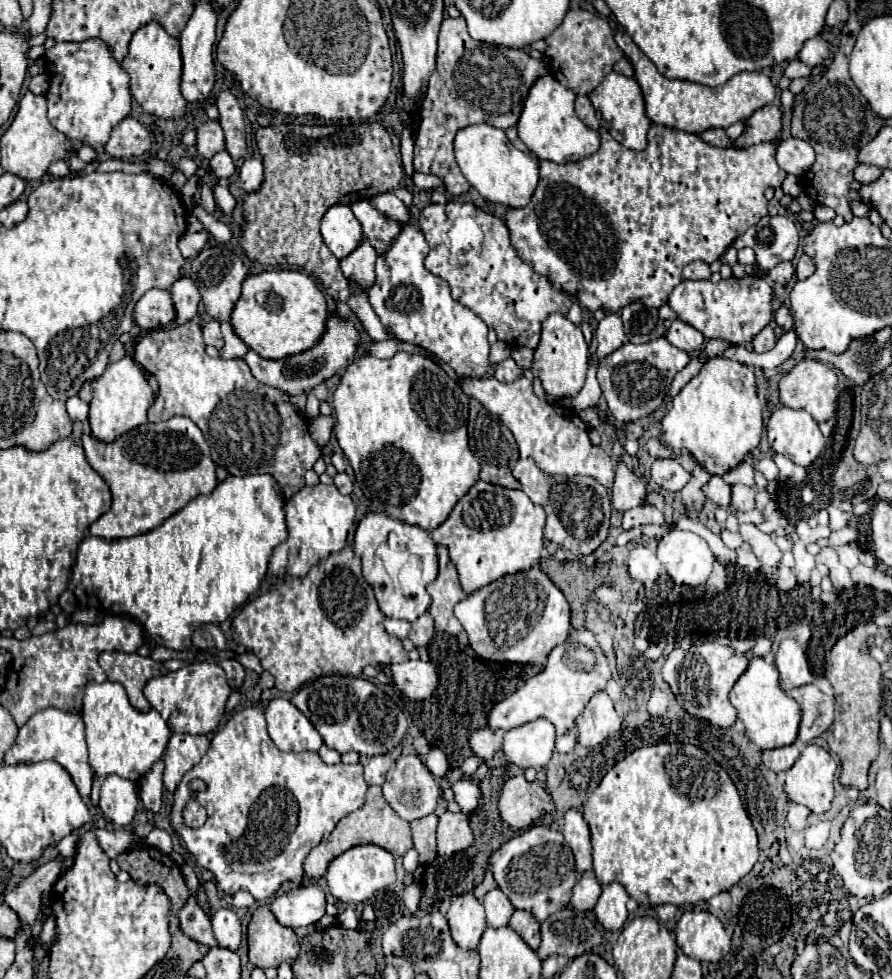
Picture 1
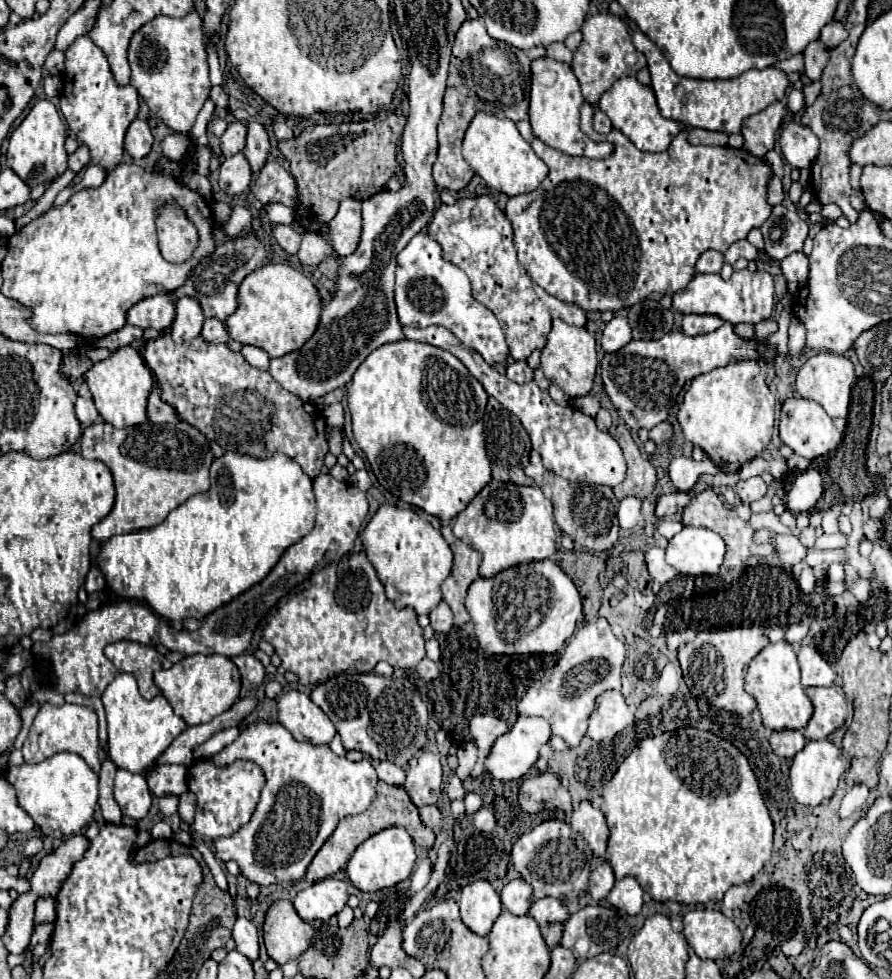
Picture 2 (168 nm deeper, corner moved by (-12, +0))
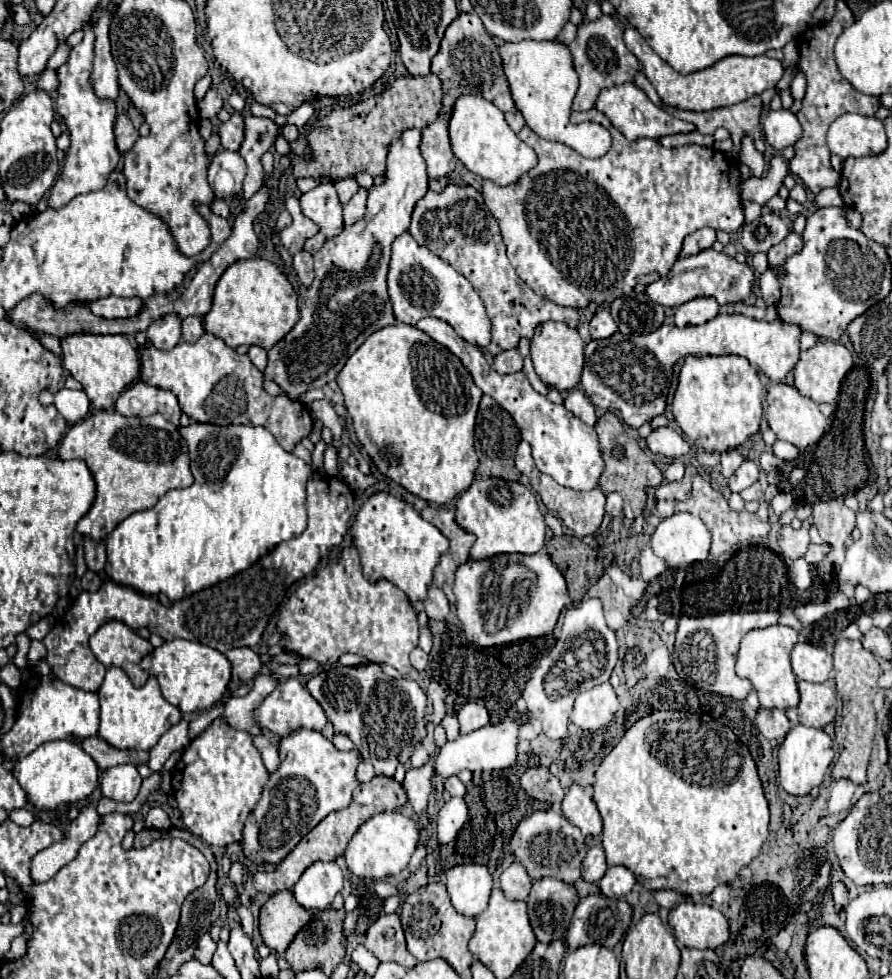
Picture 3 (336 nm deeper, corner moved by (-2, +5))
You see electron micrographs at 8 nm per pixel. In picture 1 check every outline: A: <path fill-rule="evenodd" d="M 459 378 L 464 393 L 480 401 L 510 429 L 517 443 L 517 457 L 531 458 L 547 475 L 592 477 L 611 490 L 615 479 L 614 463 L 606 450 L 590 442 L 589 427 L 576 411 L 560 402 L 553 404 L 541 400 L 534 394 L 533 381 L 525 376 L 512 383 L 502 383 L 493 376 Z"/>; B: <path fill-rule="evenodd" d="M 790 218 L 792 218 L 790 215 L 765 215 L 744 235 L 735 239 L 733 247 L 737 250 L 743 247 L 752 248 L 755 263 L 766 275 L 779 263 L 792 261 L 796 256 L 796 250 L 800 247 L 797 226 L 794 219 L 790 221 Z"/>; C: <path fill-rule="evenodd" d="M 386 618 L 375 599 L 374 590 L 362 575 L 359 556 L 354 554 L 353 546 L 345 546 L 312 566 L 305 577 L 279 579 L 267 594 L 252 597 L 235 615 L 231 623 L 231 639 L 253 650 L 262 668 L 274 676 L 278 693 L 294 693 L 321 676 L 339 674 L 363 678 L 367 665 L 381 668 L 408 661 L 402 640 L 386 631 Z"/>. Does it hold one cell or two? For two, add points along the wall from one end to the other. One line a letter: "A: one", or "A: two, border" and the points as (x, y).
A: one
B: one
C: one

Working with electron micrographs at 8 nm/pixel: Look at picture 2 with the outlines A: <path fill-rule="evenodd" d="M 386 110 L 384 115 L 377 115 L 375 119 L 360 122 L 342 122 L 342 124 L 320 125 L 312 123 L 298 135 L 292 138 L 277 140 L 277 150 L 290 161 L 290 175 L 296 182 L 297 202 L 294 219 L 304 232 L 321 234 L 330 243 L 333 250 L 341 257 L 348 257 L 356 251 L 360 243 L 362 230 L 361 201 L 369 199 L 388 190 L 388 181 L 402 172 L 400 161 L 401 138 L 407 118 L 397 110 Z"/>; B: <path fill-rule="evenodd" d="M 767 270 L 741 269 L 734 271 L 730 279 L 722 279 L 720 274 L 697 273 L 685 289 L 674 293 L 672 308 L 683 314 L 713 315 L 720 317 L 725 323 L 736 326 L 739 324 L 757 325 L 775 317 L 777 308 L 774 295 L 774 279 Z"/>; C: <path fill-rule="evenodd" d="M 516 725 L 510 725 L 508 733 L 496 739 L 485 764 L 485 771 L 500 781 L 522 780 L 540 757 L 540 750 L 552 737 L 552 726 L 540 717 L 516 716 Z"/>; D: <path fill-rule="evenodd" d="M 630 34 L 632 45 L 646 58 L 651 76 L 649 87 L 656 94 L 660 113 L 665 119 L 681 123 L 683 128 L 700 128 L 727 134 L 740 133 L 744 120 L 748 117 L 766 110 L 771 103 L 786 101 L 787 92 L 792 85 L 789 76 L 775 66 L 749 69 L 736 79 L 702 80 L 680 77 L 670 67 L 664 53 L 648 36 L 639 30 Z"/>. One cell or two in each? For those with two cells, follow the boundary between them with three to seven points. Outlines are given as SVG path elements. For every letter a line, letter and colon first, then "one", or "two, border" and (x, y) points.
A: two, border (360, 201), (351, 197), (346, 198), (338, 206), (335, 215), (321, 234)
B: one
C: one
D: one

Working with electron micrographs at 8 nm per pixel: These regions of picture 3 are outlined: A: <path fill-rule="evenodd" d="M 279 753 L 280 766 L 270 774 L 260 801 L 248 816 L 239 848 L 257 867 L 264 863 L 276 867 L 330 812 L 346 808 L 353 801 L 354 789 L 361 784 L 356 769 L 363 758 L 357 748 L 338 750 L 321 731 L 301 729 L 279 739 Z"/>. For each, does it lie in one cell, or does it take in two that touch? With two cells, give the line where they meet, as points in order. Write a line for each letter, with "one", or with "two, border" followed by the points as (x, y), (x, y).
A: one

